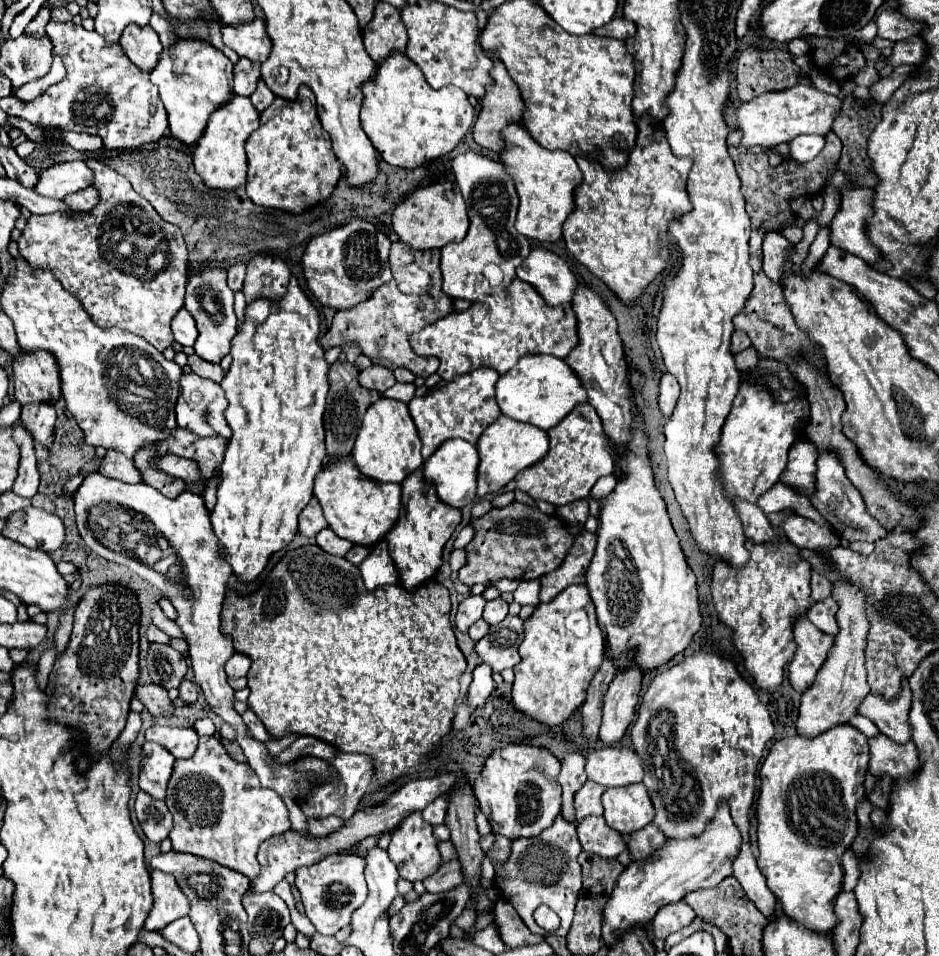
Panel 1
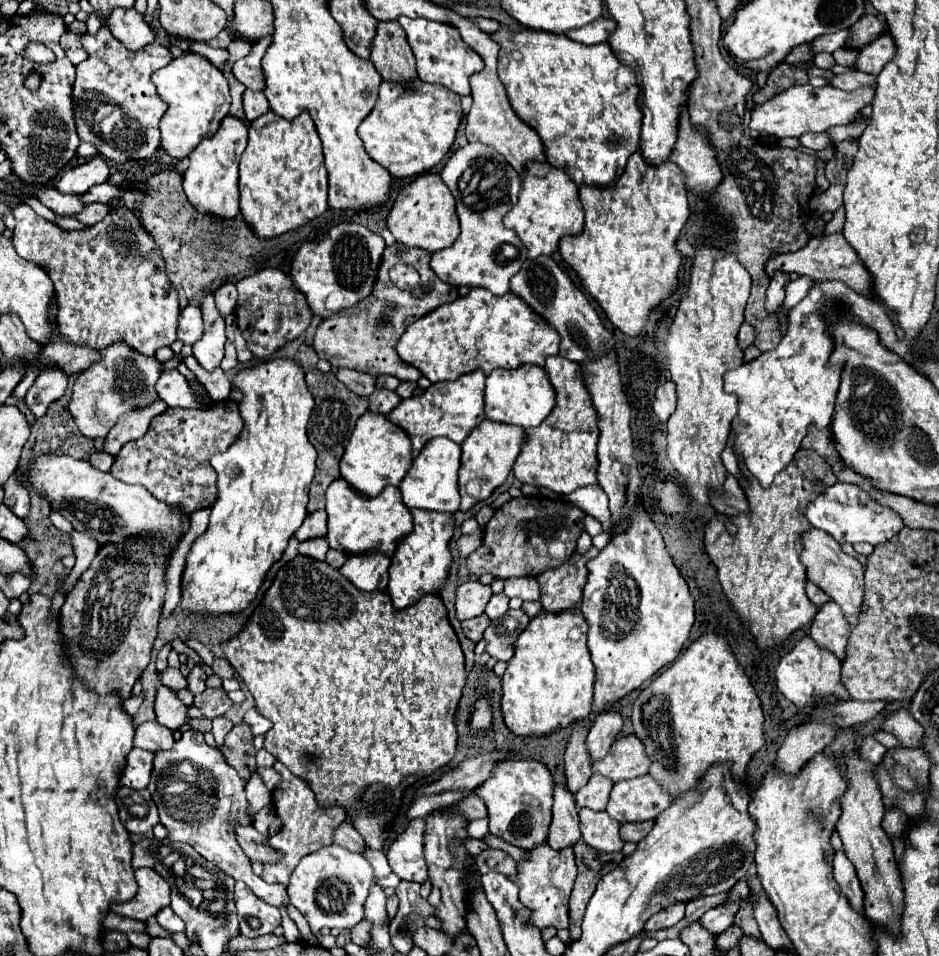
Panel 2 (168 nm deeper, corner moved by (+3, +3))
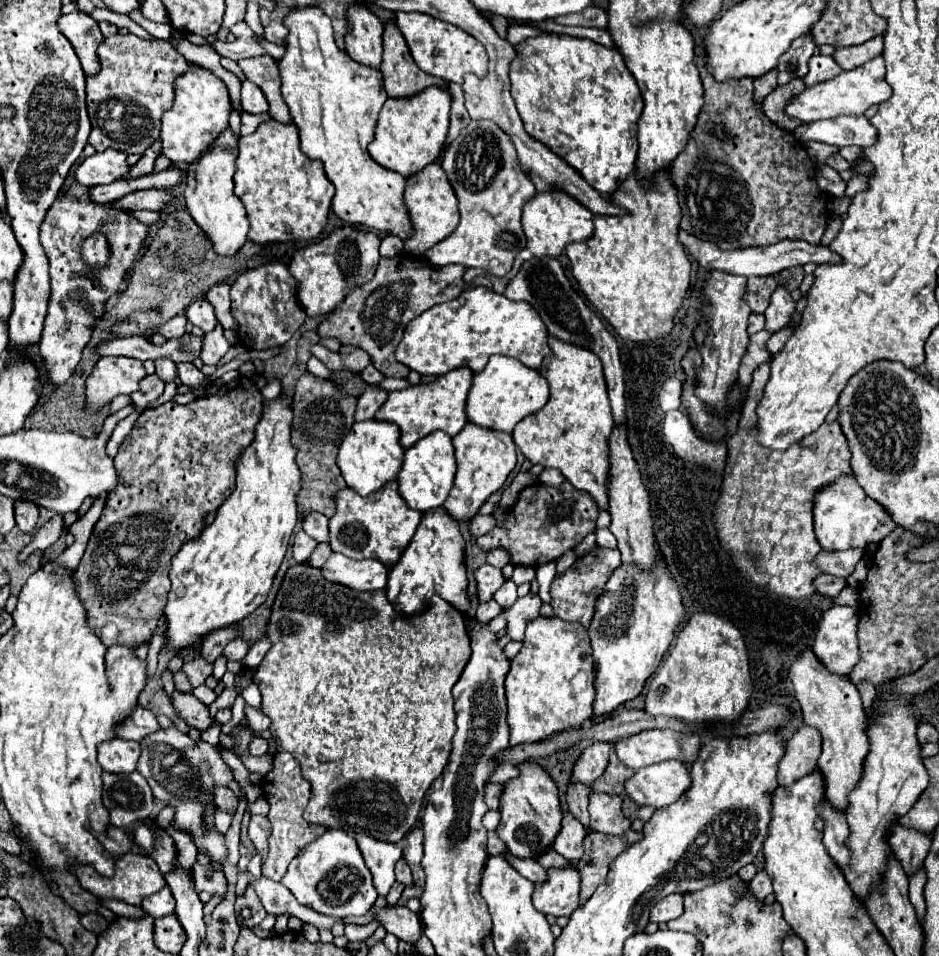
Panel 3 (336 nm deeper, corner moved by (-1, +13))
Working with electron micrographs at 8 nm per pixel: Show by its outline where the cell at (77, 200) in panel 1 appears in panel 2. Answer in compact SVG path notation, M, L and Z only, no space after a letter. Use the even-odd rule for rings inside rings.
M101 184L101 186L93 186L89 192L85 192L83 196L79 196L81 200L85 200L85 204L91 204L91 202L111 202L111 200L117 200L117 198L123 198L123 192L111 184Z

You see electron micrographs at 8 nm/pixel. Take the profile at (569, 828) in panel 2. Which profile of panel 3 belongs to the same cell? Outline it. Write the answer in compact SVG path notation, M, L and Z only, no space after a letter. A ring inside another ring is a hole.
M567 810L567 812L563 812L563 824L553 842L553 848L567 860L579 860L583 856L585 834L587 832L585 832L583 824Z

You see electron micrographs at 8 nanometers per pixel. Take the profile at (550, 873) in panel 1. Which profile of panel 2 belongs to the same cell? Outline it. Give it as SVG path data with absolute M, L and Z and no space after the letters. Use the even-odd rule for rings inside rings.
M543 844L535 850L529 852L527 860L517 864L517 876L511 876L511 880L519 886L519 900L523 906L527 906L529 910L533 910L531 922L537 928L553 928L568 929L569 927L569 898L571 888L573 888L573 880L577 874L577 866L575 866L575 856L571 848L565 850L553 850L549 848L549 844Z

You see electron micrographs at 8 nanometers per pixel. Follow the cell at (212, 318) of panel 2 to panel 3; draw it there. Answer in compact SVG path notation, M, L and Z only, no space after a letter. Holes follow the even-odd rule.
M215 326L203 338L203 348L201 348L201 360L203 360L203 364L217 364L227 354L229 346L231 344L223 336L223 326Z

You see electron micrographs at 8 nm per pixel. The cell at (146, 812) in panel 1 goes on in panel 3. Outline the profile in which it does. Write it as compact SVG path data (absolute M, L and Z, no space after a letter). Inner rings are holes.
M139 772L103 774L103 804L111 814L113 826L131 826L151 816L153 792Z

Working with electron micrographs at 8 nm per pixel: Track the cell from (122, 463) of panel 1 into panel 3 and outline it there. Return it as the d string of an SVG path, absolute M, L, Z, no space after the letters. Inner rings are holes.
M155 374L153 376L147 376L143 378L143 382L139 382L139 390L131 394L131 406L135 408L135 412L143 412L151 402L155 402L165 390L165 382L161 378L157 378Z

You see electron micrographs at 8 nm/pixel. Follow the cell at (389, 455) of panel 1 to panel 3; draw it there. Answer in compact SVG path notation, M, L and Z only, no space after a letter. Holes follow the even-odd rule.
M363 420L355 422L349 436L343 438L337 454L337 466L341 468L347 486L361 496L369 496L371 492L383 488L389 480L397 478L403 464L403 454L405 448L401 446L399 426L383 420Z

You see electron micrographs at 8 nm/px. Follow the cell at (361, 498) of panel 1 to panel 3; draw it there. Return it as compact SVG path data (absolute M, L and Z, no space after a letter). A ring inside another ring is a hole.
M397 480L387 482L381 488L381 496L359 496L355 490L345 486L335 494L335 514L329 520L329 532L331 532L331 548L333 552L341 552L349 558L379 558L385 566L393 566L411 538L415 536L415 530L421 522L421 512L407 506L407 502L399 494Z

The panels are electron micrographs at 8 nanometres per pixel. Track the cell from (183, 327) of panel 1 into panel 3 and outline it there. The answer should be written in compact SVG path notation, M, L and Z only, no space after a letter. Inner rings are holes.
M205 298L195 300L195 302L185 310L185 316L187 316L187 320L189 320L193 326L201 328L203 332L211 332L211 330L215 328L215 324L217 324L213 306L211 306Z

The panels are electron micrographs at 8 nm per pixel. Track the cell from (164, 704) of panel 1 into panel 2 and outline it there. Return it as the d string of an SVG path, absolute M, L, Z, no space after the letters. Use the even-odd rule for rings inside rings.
M159 686L157 700L155 700L155 714L159 724L171 730L179 730L189 722L187 710L189 708L175 696L175 692L171 692L167 686Z

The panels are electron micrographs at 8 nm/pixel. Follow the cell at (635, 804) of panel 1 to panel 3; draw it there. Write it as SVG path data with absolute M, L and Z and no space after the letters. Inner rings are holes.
M665 760L639 768L627 782L623 796L637 806L663 808L681 798L689 786L689 768L679 760Z

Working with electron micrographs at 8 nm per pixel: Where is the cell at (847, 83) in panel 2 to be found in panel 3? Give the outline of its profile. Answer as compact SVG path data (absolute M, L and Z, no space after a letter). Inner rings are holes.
M823 54L811 56L811 60L809 60L809 72L805 76L805 84L813 86L817 82L825 82L829 78L835 78L841 72L843 72L843 68L835 62L835 58L823 56Z

